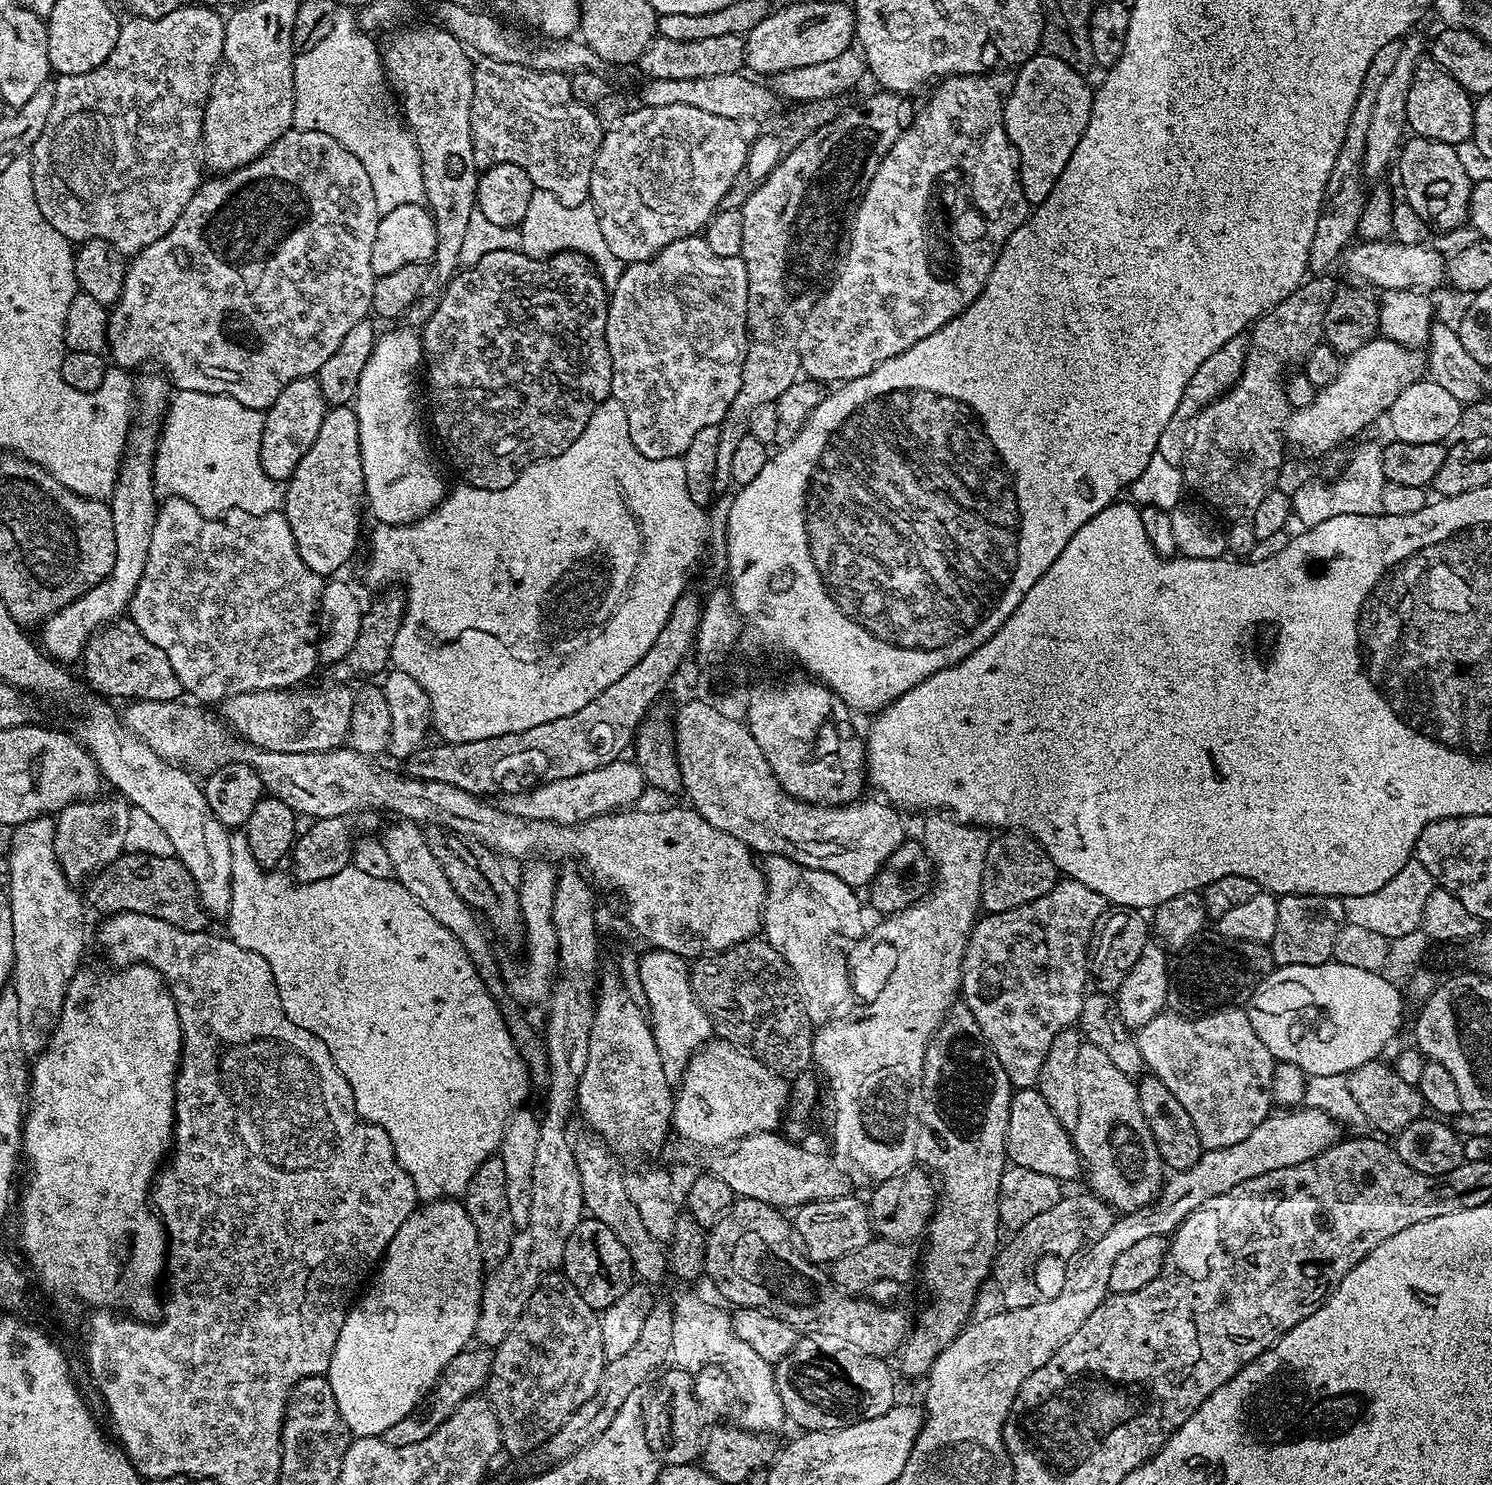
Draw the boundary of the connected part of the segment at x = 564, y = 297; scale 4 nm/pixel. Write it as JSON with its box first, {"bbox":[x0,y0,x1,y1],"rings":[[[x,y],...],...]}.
{"bbox":[426,250,612,490],"rings":[[[490,250],[476,264],[461,267],[447,281],[448,293],[438,300],[438,318],[428,321],[426,331],[426,372],[428,368],[428,408],[432,411],[432,428],[452,463],[452,468],[469,488],[502,490],[510,486],[531,464],[562,454],[586,430],[590,414],[612,395],[612,363],[606,346],[606,318],[608,317],[609,291],[596,272],[596,267],[580,252],[559,252],[536,260],[523,250]]]}

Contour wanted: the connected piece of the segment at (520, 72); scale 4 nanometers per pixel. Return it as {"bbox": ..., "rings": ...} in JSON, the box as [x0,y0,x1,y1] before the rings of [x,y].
{"bbox":[470,56,605,206],"rings":[[[481,56],[473,63],[474,102],[470,106],[470,130],[474,142],[474,162],[477,169],[499,164],[522,166],[530,174],[533,189],[549,192],[562,206],[578,206],[589,199],[590,174],[594,158],[600,149],[605,129],[600,127],[595,111],[574,98],[570,79],[564,73],[538,72],[526,65],[500,62],[494,57]]]}

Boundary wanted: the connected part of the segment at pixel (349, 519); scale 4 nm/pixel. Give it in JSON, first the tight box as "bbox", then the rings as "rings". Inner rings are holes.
{"bbox":[282,407,364,578],"rings":[[[329,407],[322,418],[322,426],[318,429],[318,438],[314,438],[314,446],[310,446],[310,450],[302,454],[302,462],[298,462],[294,474],[286,482],[282,505],[282,513],[289,523],[298,554],[311,572],[322,578],[335,577],[339,573],[336,571],[355,554],[356,542],[360,538],[360,508],[362,512],[364,499],[362,450],[355,407]]]}

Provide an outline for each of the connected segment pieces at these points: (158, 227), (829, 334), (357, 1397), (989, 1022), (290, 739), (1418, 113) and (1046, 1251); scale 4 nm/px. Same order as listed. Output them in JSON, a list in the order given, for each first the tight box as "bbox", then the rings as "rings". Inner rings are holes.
[{"bbox":[30,6,225,254],"rings":[[[195,6],[179,8],[162,18],[132,16],[121,23],[118,42],[114,50],[110,50],[110,58],[106,58],[102,66],[86,74],[60,76],[55,81],[54,110],[50,110],[50,118],[42,134],[36,139],[35,146],[30,149],[30,159],[34,198],[38,202],[38,210],[42,210],[42,218],[46,218],[46,222],[50,222],[50,226],[54,226],[58,234],[62,234],[70,242],[105,240],[120,252],[135,254],[161,240],[172,229],[174,222],[178,222],[186,202],[190,202],[190,198],[202,183],[200,168],[202,169],[204,107],[208,101],[212,79],[220,67],[220,59],[224,53],[224,21],[225,17],[219,16],[214,9]]]},{"bbox":[800,70,1030,382],"rings":[[[989,70],[979,76],[948,76],[935,85],[936,93],[928,100],[924,109],[913,115],[910,126],[890,146],[886,158],[878,166],[874,178],[870,178],[870,186],[866,190],[863,202],[858,206],[856,217],[852,223],[852,232],[848,235],[848,251],[830,283],[825,287],[824,295],[816,299],[810,310],[804,327],[804,338],[800,342],[800,367],[805,377],[821,382],[843,382],[862,378],[862,374],[870,374],[882,362],[910,350],[916,342],[922,342],[930,334],[934,334],[946,322],[950,322],[958,314],[962,314],[982,294],[986,282],[990,278],[992,268],[1000,257],[1004,243],[1014,234],[1018,226],[1022,226],[1030,215],[1030,205],[1026,194],[1022,194],[1020,185],[1020,166],[1016,152],[1008,140],[1004,129],[1004,103],[1012,93],[1013,73]]]},{"bbox":[326,1198,486,1437],"rings":[[[445,1198],[421,1203],[416,1211],[410,1214],[410,1218],[406,1218],[406,1222],[402,1222],[398,1234],[394,1234],[390,1246],[384,1251],[384,1259],[375,1269],[374,1279],[367,1285],[363,1295],[348,1309],[346,1322],[342,1322],[342,1330],[338,1330],[338,1342],[334,1342],[334,1354],[330,1358],[330,1366],[326,1373],[326,1379],[330,1382],[330,1390],[334,1390],[334,1402],[338,1402],[338,1414],[342,1414],[342,1422],[346,1422],[348,1431],[353,1437],[383,1437],[384,1432],[390,1430],[390,1426],[394,1426],[394,1422],[402,1422],[402,1418],[406,1418],[406,1414],[410,1414],[415,1408],[420,1407],[422,1401],[432,1391],[436,1381],[439,1380],[440,1375],[446,1370],[449,1362],[473,1343],[478,1326],[480,1295],[484,1289],[485,1275],[486,1265],[478,1246],[478,1234],[474,1230],[474,1222],[470,1222],[464,1205],[459,1199]]]},{"bbox":[960,878,1109,1089],"rings":[[[1064,878],[1042,898],[1034,898],[1034,902],[1026,902],[1026,906],[1014,910],[981,915],[973,926],[960,979],[962,1004],[974,1014],[974,1022],[978,1022],[984,1041],[994,1050],[998,1062],[1002,1062],[1002,1070],[1006,1070],[1013,1089],[1037,1087],[1050,1042],[1054,1042],[1062,1030],[1077,1023],[1090,988],[1090,949],[1094,933],[1109,908],[1102,894],[1090,890],[1090,886],[1082,886],[1082,882]]]},{"bbox":[223,686,353,754],"rings":[[[336,686],[340,688],[328,688],[323,692],[320,688],[308,687],[262,690],[233,696],[232,699],[223,701],[223,723],[230,726],[231,731],[241,740],[266,751],[285,751],[286,754],[334,751],[347,741],[348,731],[352,726],[353,689],[348,686]]]},{"bbox":[1406,58,1475,146],"rings":[[[1421,58],[1419,60],[1410,82],[1410,92],[1406,94],[1407,127],[1415,135],[1425,136],[1431,140],[1455,144],[1457,146],[1463,146],[1464,143],[1467,145],[1472,138],[1475,109],[1474,97],[1465,88],[1458,86],[1458,82],[1454,82],[1454,78],[1450,78],[1450,74],[1446,74],[1446,70],[1442,70],[1442,66],[1438,66],[1435,60],[1431,58]]]},{"bbox":[994,1195,1114,1309],"rings":[[[1065,1195],[1057,1204],[1050,1206],[1050,1210],[1042,1210],[1042,1214],[1030,1218],[1030,1222],[1023,1224],[1013,1235],[1016,1237],[999,1249],[994,1261],[994,1280],[996,1276],[996,1288],[1000,1291],[1000,1300],[1004,1303],[1001,1305],[1005,1309],[1036,1304],[1041,1295],[1040,1284],[1036,1281],[1036,1267],[1043,1260],[1052,1260],[1048,1264],[1049,1270],[1060,1272],[1064,1268],[1064,1260],[1071,1256],[1079,1257],[1085,1250],[1092,1248],[1094,1242],[1106,1234],[1106,1230],[1110,1230],[1114,1219],[1113,1209],[1099,1196],[1087,1195]]]}]

